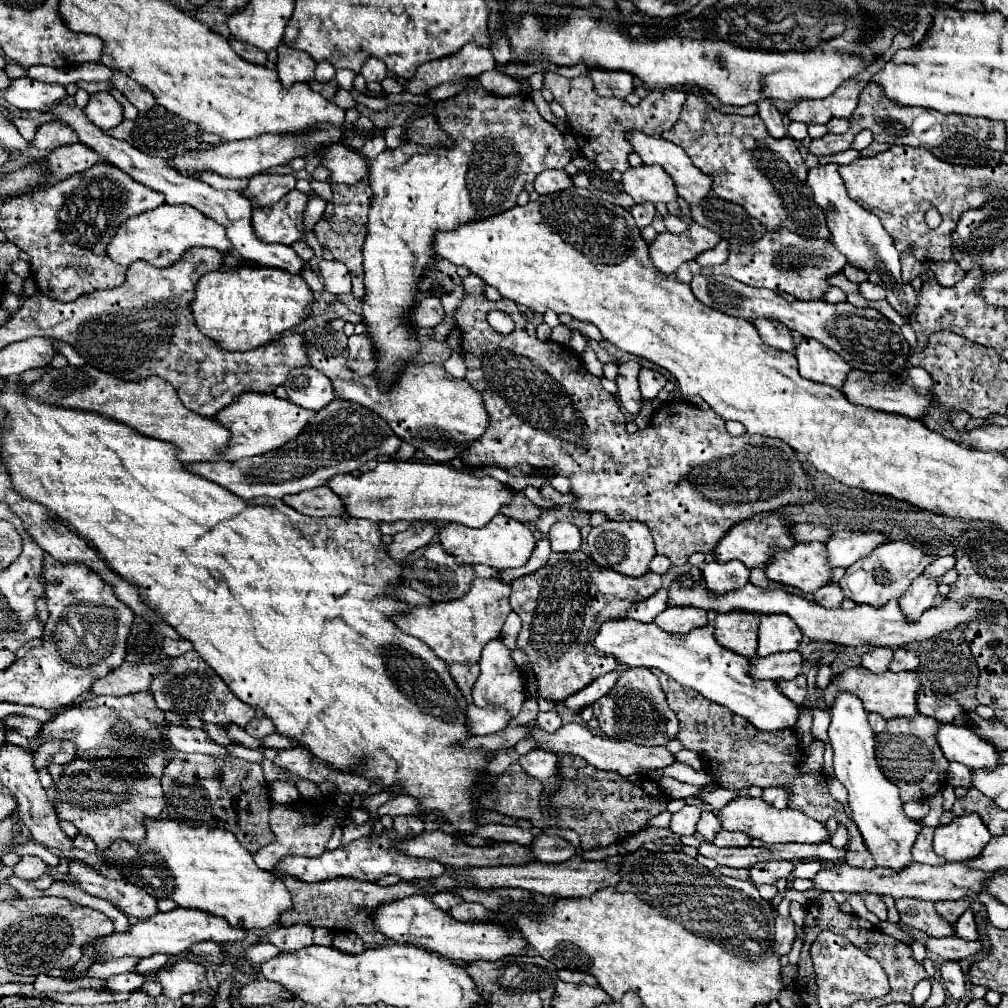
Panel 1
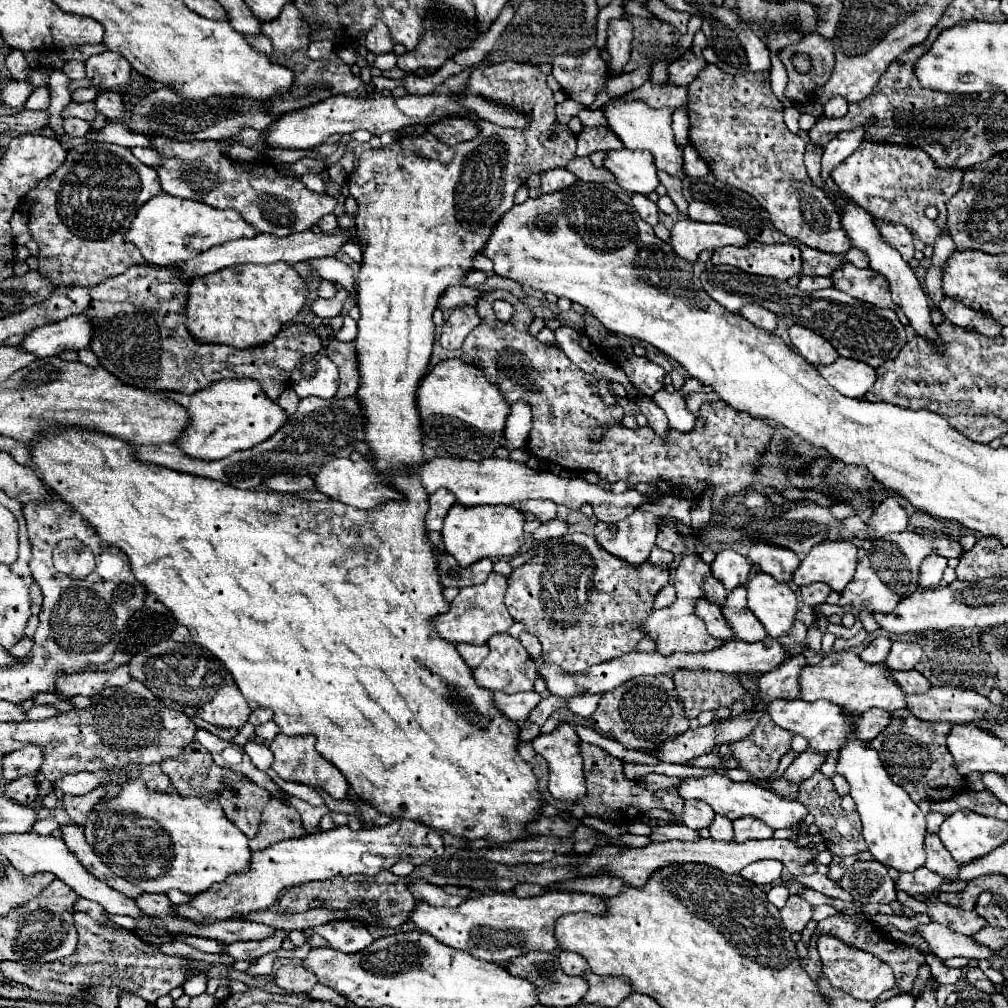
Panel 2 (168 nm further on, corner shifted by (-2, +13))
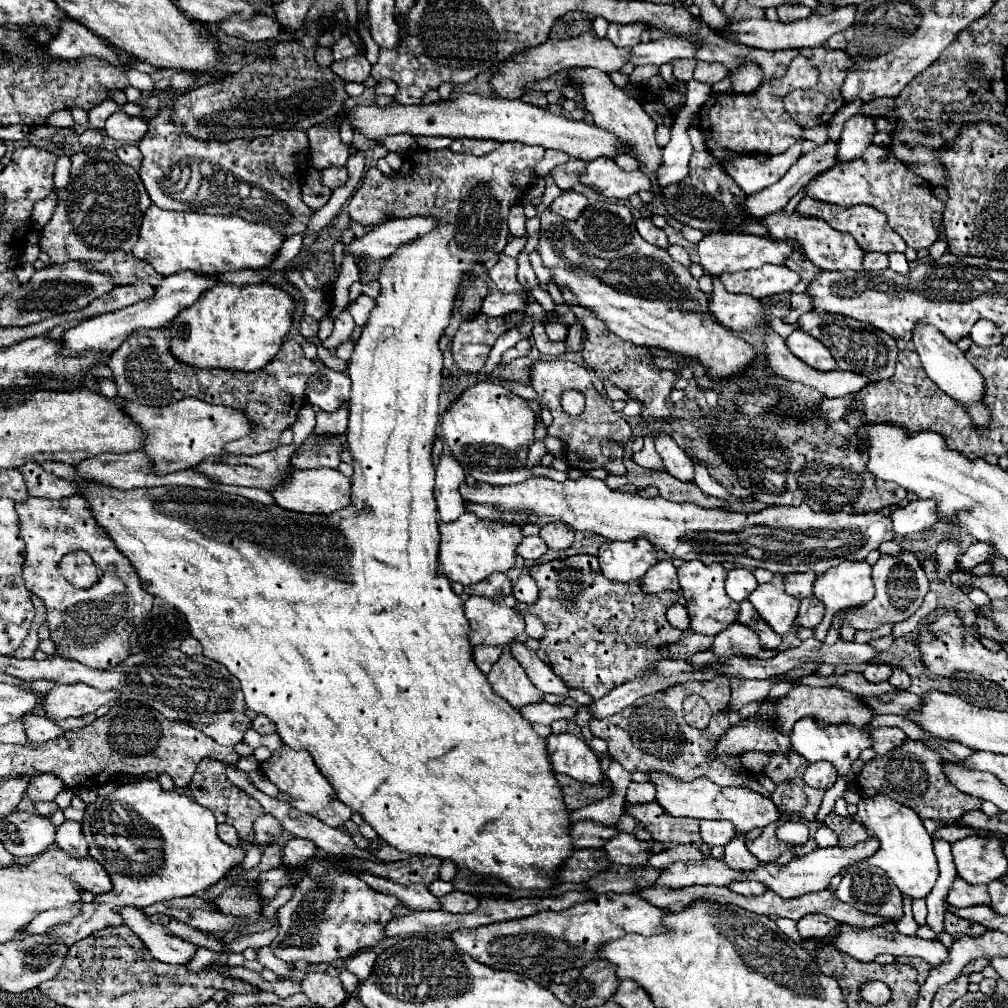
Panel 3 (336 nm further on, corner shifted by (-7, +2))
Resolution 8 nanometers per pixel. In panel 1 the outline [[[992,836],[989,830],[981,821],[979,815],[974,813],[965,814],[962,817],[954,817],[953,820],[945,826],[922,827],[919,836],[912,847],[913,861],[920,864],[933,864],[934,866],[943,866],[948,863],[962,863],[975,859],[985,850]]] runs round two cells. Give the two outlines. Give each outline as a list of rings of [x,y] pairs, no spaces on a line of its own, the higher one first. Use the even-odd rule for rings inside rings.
[[[965,814],[954,817],[945,826],[934,831],[933,848],[948,863],[962,863],[975,859],[985,850],[992,836],[979,815]]]
[[[922,827],[912,847],[913,861],[920,864],[945,865],[946,859],[935,853],[933,848],[934,827]]]

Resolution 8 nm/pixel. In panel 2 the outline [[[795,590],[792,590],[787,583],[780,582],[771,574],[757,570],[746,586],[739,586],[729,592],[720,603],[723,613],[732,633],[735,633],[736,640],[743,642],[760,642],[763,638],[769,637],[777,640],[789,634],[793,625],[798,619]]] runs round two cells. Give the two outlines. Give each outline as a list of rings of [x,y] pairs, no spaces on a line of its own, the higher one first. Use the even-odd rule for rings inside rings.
[[[760,570],[753,572],[745,587],[749,609],[768,637],[777,640],[789,634],[799,616],[795,590]]]
[[[739,586],[729,592],[720,607],[729,628],[735,633],[736,640],[753,643],[768,637],[764,626],[760,625],[749,609],[745,586]]]

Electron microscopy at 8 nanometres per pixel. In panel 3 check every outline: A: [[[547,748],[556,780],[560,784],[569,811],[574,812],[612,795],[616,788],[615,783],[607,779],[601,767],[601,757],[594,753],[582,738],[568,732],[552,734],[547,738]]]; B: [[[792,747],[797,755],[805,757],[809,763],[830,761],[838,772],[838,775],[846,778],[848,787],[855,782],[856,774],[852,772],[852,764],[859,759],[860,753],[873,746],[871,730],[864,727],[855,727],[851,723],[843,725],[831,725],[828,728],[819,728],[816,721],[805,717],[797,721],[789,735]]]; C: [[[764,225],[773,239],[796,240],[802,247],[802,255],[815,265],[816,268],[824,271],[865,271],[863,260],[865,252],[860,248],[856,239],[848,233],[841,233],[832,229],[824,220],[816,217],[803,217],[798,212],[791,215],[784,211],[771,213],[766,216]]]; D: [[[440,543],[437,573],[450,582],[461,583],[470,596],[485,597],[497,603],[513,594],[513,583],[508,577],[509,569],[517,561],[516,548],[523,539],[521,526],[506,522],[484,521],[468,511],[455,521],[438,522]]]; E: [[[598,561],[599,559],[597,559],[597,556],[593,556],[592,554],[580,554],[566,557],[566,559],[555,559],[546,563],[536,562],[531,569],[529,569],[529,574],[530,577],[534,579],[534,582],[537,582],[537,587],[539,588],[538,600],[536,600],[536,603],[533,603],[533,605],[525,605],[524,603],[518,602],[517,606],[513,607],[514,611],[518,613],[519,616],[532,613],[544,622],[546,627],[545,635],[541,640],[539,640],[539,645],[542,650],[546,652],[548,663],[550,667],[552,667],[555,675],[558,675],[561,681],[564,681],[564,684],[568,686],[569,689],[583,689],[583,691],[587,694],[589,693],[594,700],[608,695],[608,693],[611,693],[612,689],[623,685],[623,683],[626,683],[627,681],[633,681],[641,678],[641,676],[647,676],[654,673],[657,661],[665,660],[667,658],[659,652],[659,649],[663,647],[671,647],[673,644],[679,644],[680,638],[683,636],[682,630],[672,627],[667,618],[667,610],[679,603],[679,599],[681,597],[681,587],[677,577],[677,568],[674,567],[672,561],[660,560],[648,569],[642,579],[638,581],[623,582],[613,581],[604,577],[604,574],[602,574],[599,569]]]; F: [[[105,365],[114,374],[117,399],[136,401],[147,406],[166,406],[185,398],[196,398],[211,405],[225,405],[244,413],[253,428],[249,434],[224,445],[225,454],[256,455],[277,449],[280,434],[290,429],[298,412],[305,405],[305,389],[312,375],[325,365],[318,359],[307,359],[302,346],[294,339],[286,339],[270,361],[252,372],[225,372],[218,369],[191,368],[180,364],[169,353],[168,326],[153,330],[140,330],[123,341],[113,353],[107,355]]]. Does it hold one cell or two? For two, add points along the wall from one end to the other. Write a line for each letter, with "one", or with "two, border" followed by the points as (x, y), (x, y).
A: two, border (555, 774), (567, 774), (575, 780), (587, 784), (599, 784), (607, 779)
B: one
C: one
D: two, border (506, 572), (492, 572), (484, 580), (466, 587)
E: two, border (639, 580), (639, 586), (646, 593), (657, 593), (667, 590), (679, 593)
F: one

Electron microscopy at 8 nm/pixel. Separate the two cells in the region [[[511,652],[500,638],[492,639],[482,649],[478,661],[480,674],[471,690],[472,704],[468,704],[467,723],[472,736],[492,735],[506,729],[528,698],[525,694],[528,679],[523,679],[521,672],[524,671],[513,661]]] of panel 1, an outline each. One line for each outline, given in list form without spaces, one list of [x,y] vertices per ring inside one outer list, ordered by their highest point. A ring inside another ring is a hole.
[[[500,638],[492,639],[485,645],[478,661],[480,674],[472,687],[471,695],[472,704],[477,707],[498,706],[509,712],[512,717],[517,717],[524,706],[525,699],[528,698],[525,694],[528,679],[523,679],[521,672],[524,671],[513,661],[511,652]]]
[[[468,704],[467,723],[472,736],[492,735],[507,728],[512,716],[502,707]]]

